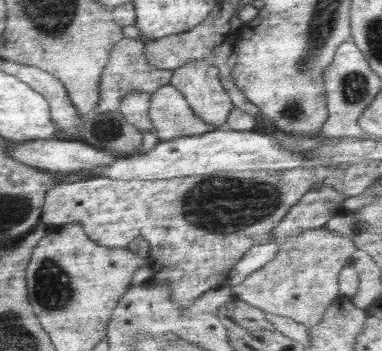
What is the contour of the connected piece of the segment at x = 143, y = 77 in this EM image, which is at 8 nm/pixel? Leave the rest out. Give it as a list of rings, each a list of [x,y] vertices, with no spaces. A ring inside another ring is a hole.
[[[123,37],[112,48],[109,60],[103,72],[101,72],[101,83],[99,91],[101,92],[101,99],[99,104],[95,106],[95,110],[91,114],[112,111],[119,109],[121,98],[132,92],[145,92],[152,94],[159,88],[166,86],[173,76],[171,70],[161,70],[155,68],[153,64],[147,64],[145,56],[143,56],[144,40],[141,38],[127,38]]]

